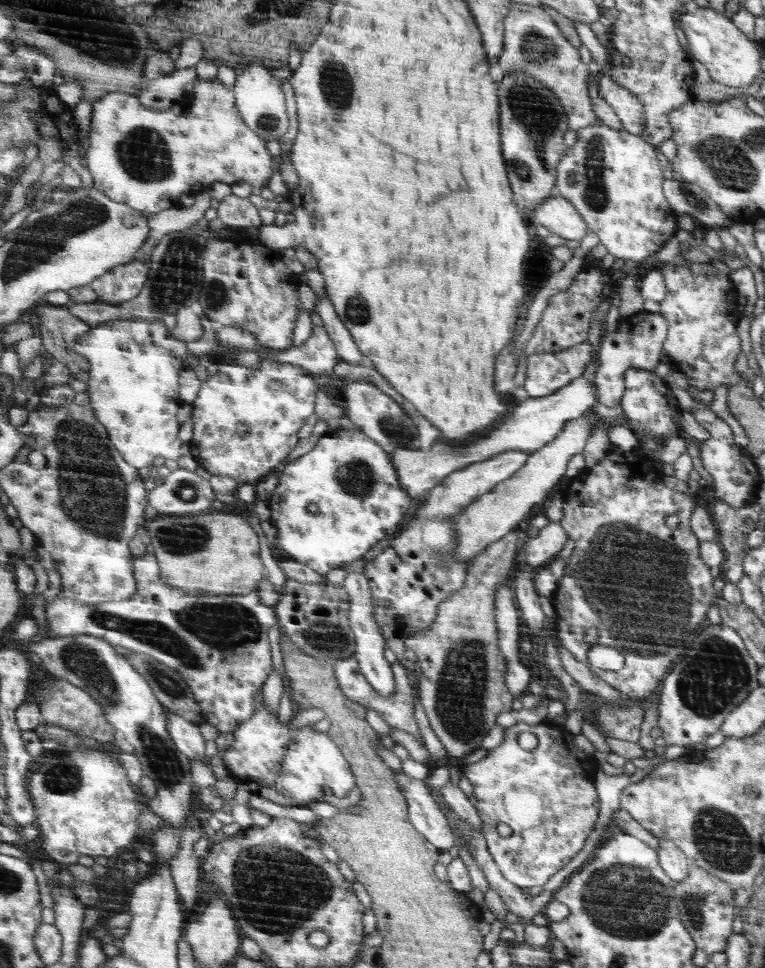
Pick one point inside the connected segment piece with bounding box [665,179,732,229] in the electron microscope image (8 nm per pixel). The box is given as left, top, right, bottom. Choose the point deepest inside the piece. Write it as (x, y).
(691, 199)

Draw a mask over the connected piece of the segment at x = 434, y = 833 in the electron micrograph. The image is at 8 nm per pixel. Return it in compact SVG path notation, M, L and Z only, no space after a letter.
M402 769L394 772L394 777L398 778L398 786L408 799L409 818L416 829L434 846L443 851L450 850L456 838L425 782L408 776Z

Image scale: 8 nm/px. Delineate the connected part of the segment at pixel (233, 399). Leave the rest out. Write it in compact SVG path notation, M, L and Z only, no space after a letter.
M257 348L260 356L258 368L247 368L237 363L221 364L215 375L209 375L204 381L200 396L193 403L194 436L189 445L200 467L212 472L212 476L232 476L239 485L245 483L255 486L271 470L277 470L278 464L288 456L296 446L298 430L308 416L314 414L314 396L316 382L308 376L301 366L282 364L268 359L276 350Z

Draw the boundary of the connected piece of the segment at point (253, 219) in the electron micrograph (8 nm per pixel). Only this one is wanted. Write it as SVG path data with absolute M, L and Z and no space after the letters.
M236 195L229 196L218 208L218 217L226 226L246 229L250 226L260 226L258 209L250 202L248 197L242 198Z

